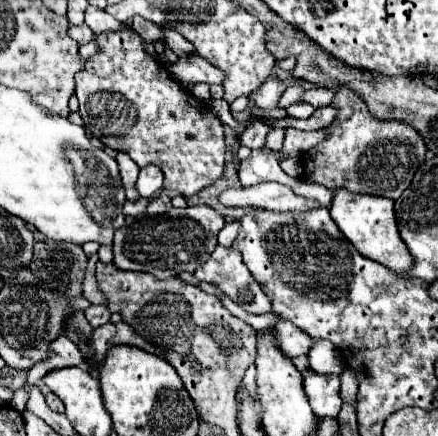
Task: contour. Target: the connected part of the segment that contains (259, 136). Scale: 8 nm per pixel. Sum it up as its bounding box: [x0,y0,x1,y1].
[239,121,271,149]

